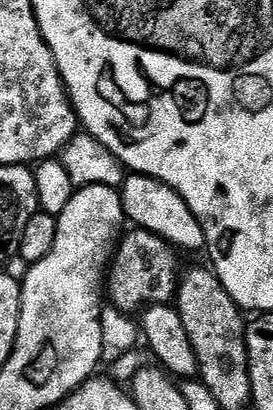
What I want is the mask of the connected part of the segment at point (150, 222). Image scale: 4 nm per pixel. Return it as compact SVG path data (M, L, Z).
M128 174L124 178L121 188L123 200L123 214L128 220L131 219L136 228L149 233L170 243L172 248L183 251L202 252L207 245L207 234L199 223L199 218L189 209L189 205L183 200L172 187L150 179L148 175Z

